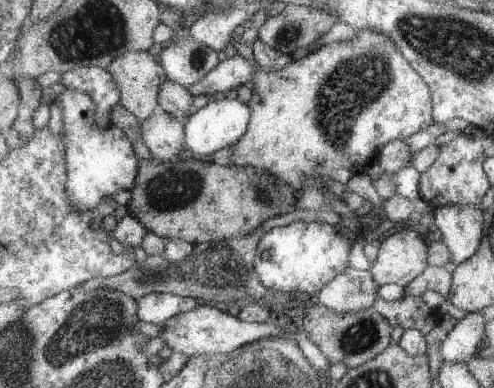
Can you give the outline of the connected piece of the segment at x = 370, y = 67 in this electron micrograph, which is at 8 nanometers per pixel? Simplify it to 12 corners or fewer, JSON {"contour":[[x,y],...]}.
{"contour":[[357,29],[265,72],[230,165],[304,192],[434,123],[428,83]]}

